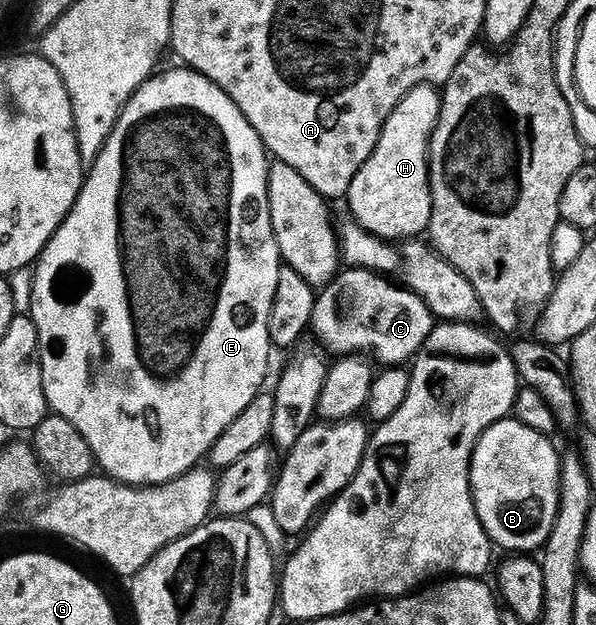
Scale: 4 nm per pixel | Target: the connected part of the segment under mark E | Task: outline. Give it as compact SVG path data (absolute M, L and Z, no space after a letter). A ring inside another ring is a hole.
M177 67L171 72L159 71L151 76L124 106L105 146L89 165L73 210L38 257L33 269L34 285L30 288L28 314L36 322L40 338L38 349L47 405L76 426L88 442L97 467L106 476L133 486L168 483L199 467L204 458L209 457L210 447L220 434L224 434L224 430L228 430L228 426L232 426L232 422L236 422L240 413L263 391L262 383L266 380L272 353L268 318L272 314L278 275L284 267L268 206L271 161L266 145L248 118L244 118L240 106L236 106L220 86L191 68Z

